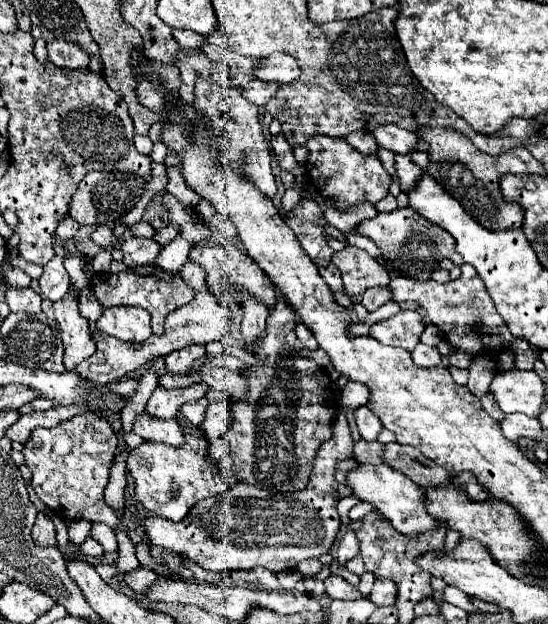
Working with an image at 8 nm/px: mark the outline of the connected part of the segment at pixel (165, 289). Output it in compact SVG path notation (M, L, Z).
M155 265L125 269L119 275L109 275L109 273L93 275L91 285L93 285L95 297L101 301L103 307L139 305L139 307L147 309L151 313L151 327L153 327L155 335L163 333L163 321L173 309L183 307L193 299L193 291L187 287L187 283L181 277L177 277L173 273L167 273L167 271L163 271L161 267L155 267Z

